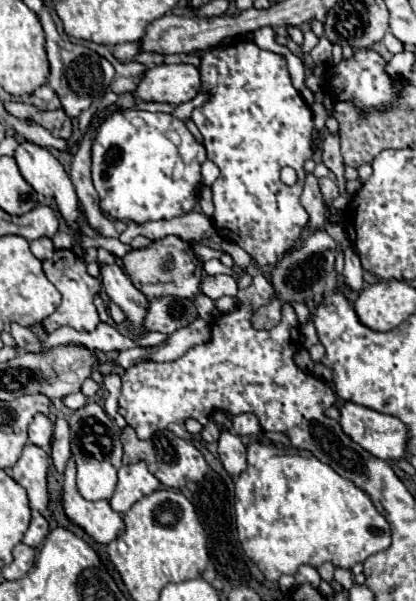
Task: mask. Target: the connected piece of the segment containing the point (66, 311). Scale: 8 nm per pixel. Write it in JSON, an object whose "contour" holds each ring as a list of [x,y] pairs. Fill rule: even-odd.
{"contour":[[[56,249],[54,255],[42,263],[42,267],[44,267],[44,273],[46,273],[48,281],[50,281],[50,283],[60,291],[60,295],[62,295],[62,303],[60,303],[60,307],[54,311],[54,315],[46,317],[46,319],[40,323],[42,329],[44,329],[46,333],[52,333],[52,331],[56,331],[58,327],[68,325],[68,327],[72,327],[72,329],[76,329],[76,331],[94,331],[94,327],[100,323],[100,319],[98,319],[98,311],[96,311],[96,307],[94,307],[92,297],[100,291],[100,281],[88,275],[86,263],[84,263],[74,251],[70,251],[70,249]]]}

